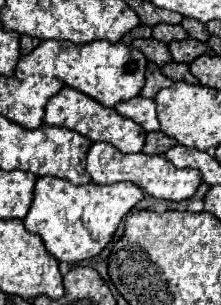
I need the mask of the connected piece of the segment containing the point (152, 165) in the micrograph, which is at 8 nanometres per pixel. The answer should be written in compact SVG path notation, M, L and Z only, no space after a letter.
M91 143L87 151L87 171L91 175L91 181L97 185L111 185L119 181L129 181L135 183L141 191L147 191L155 199L167 199L167 201L183 201L189 199L199 183L201 183L201 173L195 169L177 169L171 165L171 161L165 159L165 155L145 155L145 153L135 153L135 155L123 155L109 143Z

